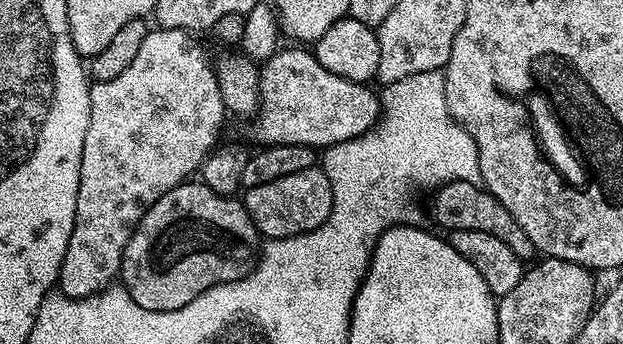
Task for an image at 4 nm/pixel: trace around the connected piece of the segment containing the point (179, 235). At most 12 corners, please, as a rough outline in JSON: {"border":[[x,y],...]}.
{"border":[[202,181],[142,217],[119,282],[173,311],[256,267],[239,198]]}

